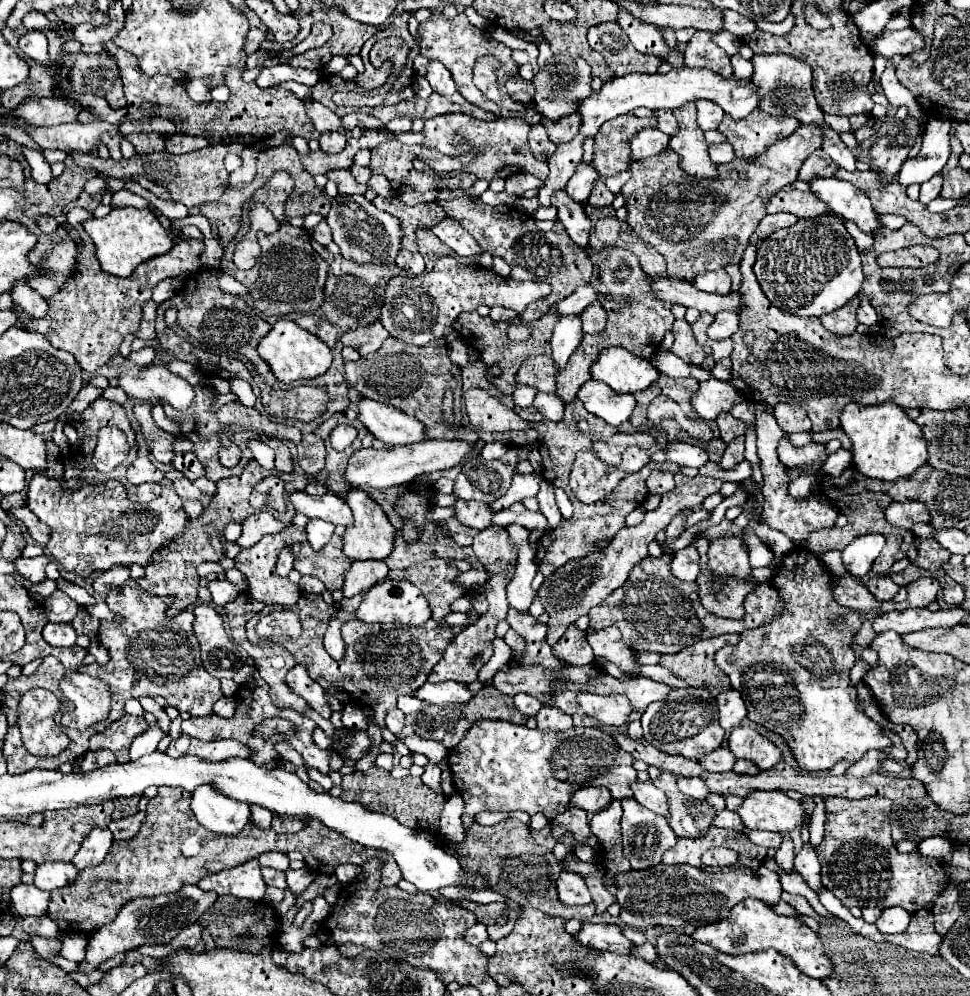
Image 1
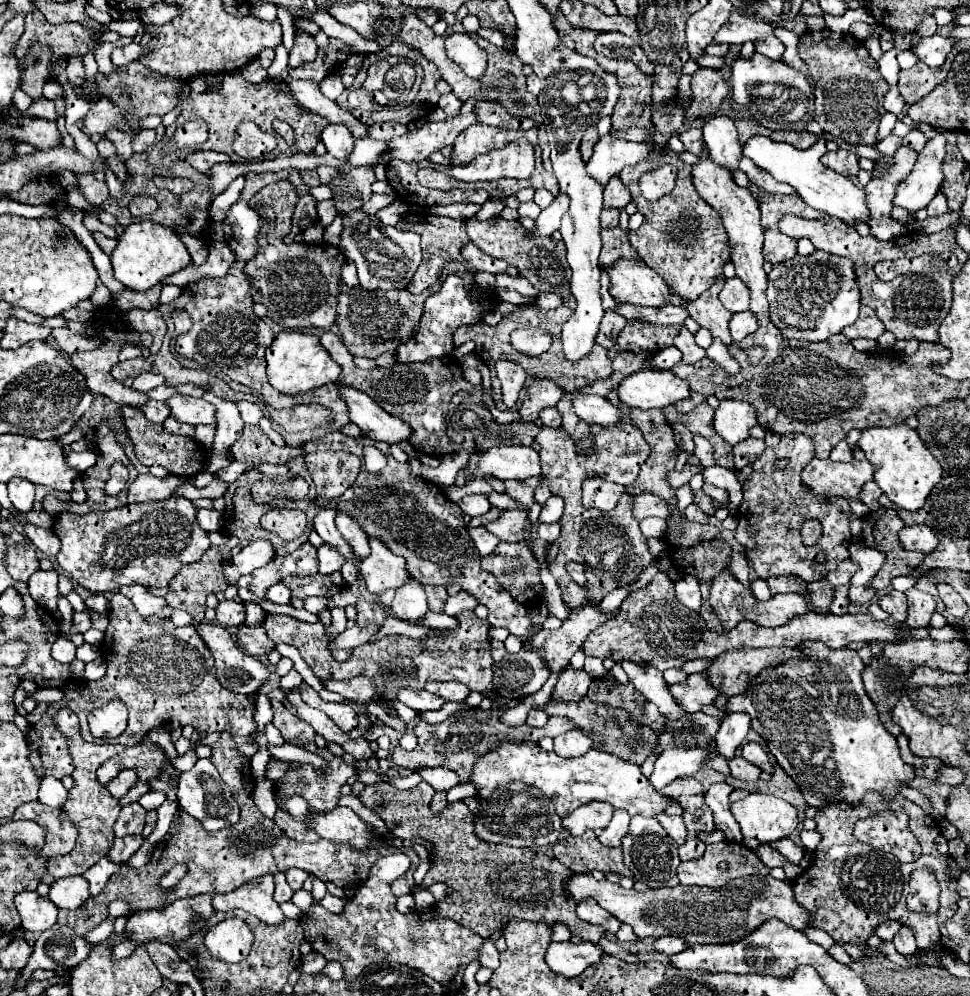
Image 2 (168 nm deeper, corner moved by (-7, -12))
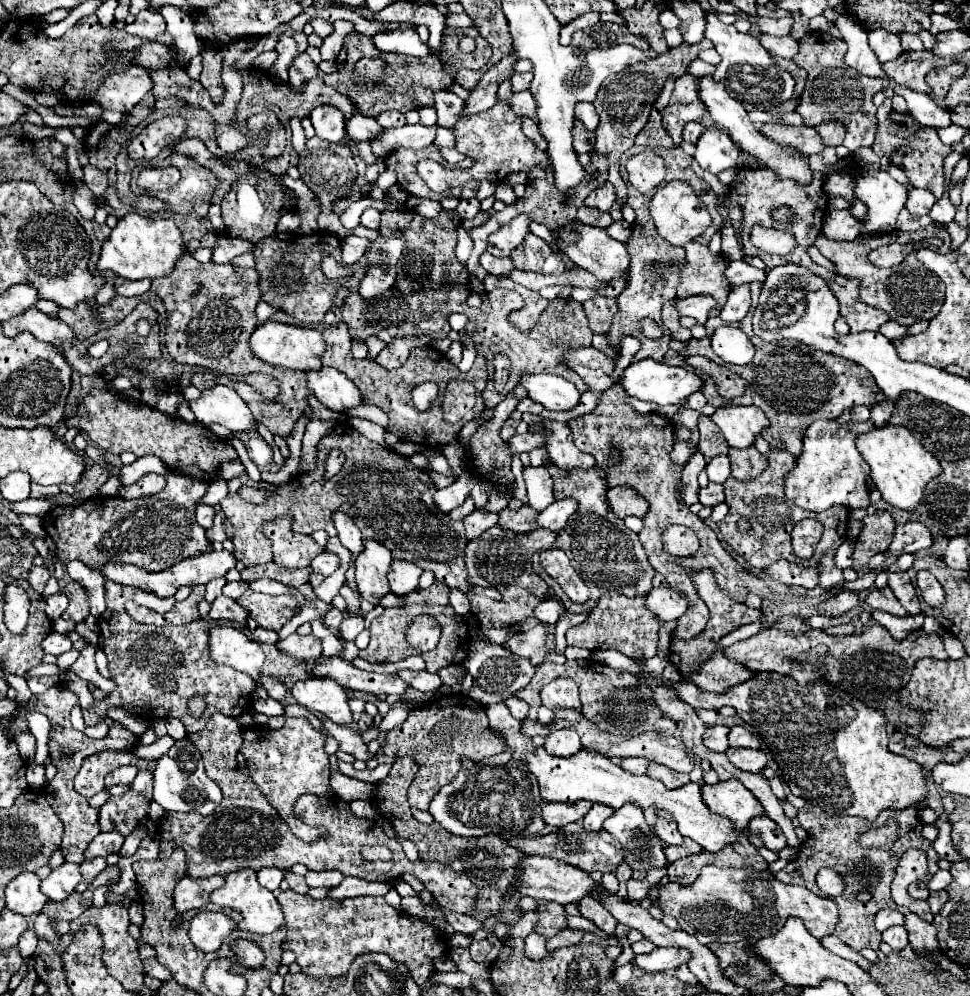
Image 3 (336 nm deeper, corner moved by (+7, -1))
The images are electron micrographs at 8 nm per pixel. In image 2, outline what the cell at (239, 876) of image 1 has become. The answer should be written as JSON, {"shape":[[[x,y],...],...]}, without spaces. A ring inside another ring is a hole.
{"shape":[[[262,875],[232,893],[214,895],[214,909],[216,911],[242,909],[246,913],[256,915],[266,925],[278,925],[286,917],[272,895],[274,895],[274,879],[272,875]]]}

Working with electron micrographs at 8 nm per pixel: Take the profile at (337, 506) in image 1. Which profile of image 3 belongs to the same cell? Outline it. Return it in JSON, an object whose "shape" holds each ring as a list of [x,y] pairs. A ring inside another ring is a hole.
{"shape":[[[334,512],[332,514],[332,522],[338,530],[338,538],[342,542],[342,546],[346,546],[352,554],[358,554],[364,550],[364,544],[362,544],[362,534],[358,530],[358,526],[354,524],[354,520],[344,514],[344,512]]]}

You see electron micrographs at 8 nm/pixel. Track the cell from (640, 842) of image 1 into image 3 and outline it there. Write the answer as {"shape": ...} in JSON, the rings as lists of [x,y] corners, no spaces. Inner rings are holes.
{"shape":[[[624,804],[604,822],[604,828],[620,840],[626,864],[632,870],[648,872],[652,868],[660,870],[668,866],[668,860],[662,852],[662,842],[646,824],[642,808]]]}

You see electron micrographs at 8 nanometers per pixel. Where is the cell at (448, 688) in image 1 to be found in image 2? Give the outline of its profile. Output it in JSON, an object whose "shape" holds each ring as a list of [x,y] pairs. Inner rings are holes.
{"shape":[[[400,689],[400,691],[396,693],[396,699],[398,699],[400,703],[404,703],[404,705],[416,709],[416,711],[436,711],[436,709],[440,709],[440,707],[446,703],[444,699],[432,695],[432,693],[424,691],[424,689],[422,689],[422,691]]]}

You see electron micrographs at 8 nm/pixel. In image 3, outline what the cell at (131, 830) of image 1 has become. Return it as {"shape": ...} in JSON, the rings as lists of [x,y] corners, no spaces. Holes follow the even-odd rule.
{"shape":[[[100,832],[86,848],[84,856],[86,858],[96,858],[96,856],[108,856],[112,852],[118,852],[124,844],[124,836],[118,832]]]}

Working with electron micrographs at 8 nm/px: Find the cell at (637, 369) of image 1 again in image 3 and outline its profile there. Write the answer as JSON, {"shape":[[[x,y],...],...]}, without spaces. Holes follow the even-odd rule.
{"shape":[[[640,360],[640,362],[632,362],[624,370],[620,384],[624,386],[628,396],[638,398],[638,400],[648,400],[648,402],[656,402],[656,404],[684,404],[692,392],[700,390],[702,380],[684,368],[668,366],[668,364],[656,362],[656,360]]]}

